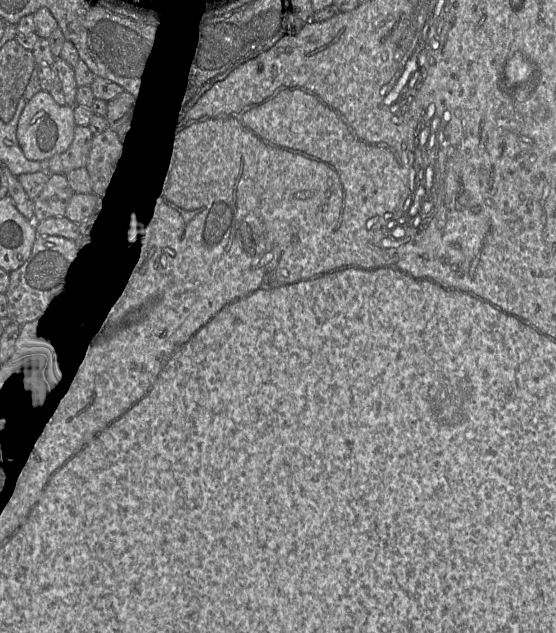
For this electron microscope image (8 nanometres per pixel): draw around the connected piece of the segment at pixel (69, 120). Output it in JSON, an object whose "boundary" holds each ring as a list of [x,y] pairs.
{"boundary":[[[49,92],[36,93],[25,105],[17,125],[17,140],[24,156],[32,161],[46,161],[66,151],[76,128],[73,110],[74,107],[57,104]]]}

